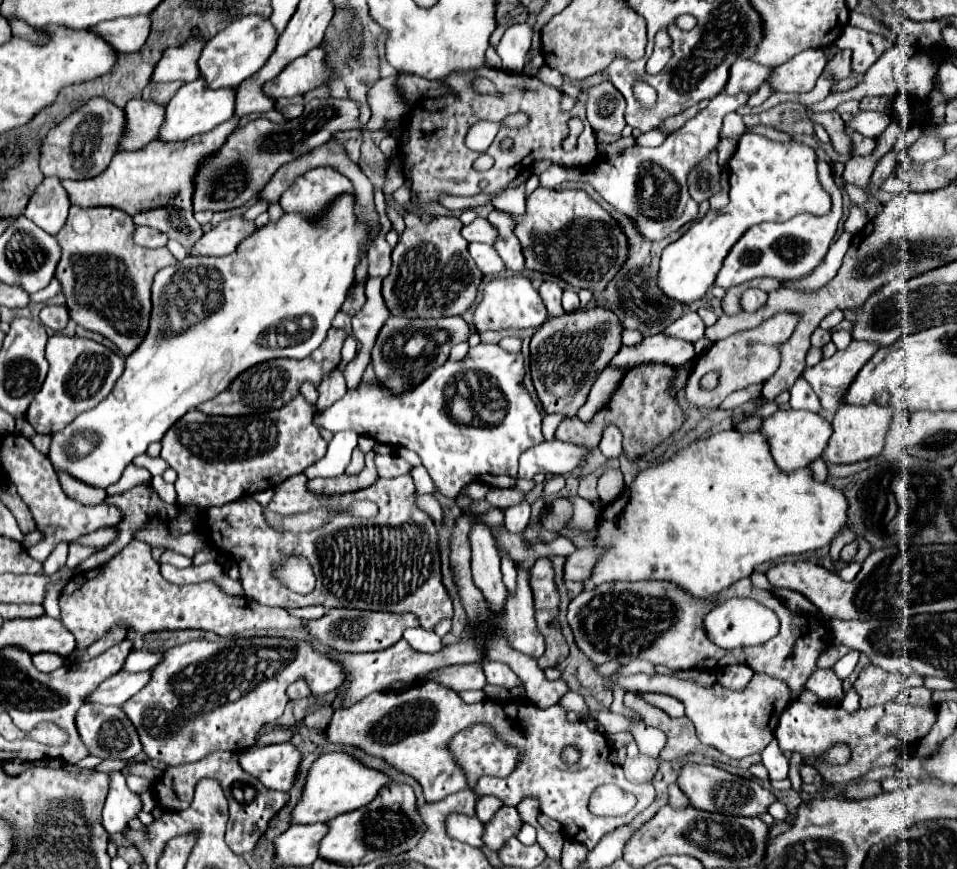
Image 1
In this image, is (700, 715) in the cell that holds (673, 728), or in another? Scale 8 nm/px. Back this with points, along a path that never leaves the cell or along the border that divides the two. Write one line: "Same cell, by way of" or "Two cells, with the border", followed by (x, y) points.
Two cells, with the border (686, 716), (695, 724), (696, 734), (701, 743), (714, 747), (716, 750), (721, 751), (721, 753), (728, 755), (732, 760), (738, 760)

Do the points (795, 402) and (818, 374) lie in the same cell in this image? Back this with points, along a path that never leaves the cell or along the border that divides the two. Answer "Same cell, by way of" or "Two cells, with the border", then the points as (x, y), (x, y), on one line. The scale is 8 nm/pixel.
Two cells, with the border (800, 378), (803, 378), (804, 382), (807, 382), (808, 386), (812, 387), (812, 390), (819, 397), (821, 405), (826, 409), (827, 415)

